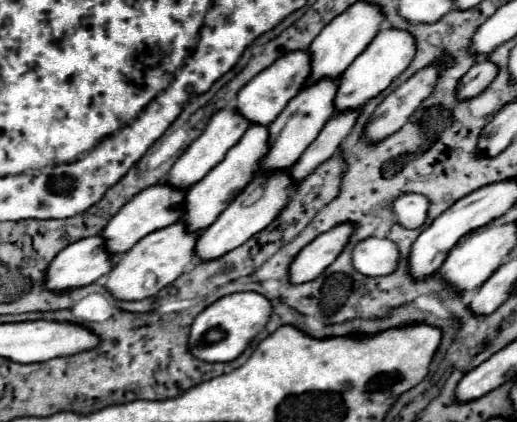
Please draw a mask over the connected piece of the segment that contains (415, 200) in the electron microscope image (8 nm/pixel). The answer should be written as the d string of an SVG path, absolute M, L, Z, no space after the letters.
M403 194L391 202L391 212L403 228L421 228L427 218L429 202L421 194Z

